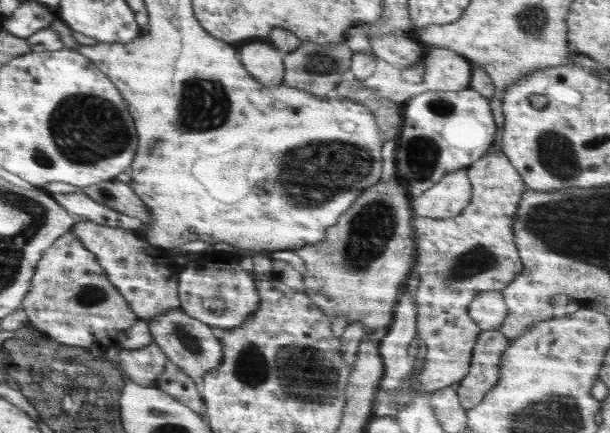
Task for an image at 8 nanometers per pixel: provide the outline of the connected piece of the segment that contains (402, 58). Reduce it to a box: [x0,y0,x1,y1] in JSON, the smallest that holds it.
[371,35,424,68]

